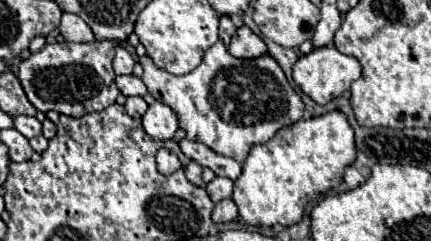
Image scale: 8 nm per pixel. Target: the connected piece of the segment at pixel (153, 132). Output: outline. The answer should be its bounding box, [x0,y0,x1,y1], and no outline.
[142,101,178,141]

